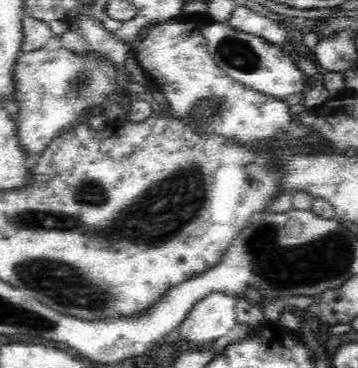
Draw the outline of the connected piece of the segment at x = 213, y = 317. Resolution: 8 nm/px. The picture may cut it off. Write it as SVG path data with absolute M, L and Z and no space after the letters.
M219 291L202 298L183 319L181 339L201 346L227 335L238 324L235 302L236 296Z

